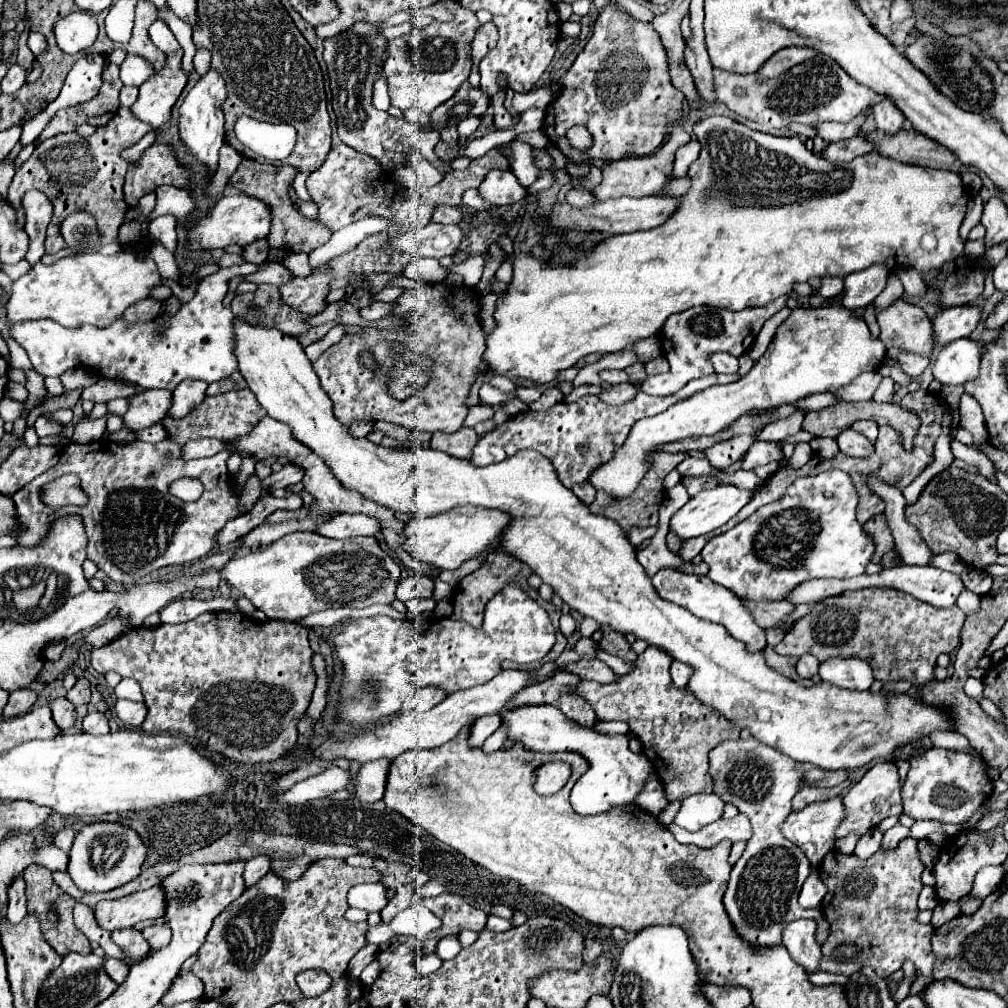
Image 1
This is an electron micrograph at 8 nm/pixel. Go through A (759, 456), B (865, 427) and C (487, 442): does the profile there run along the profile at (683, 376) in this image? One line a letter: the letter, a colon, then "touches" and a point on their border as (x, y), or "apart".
A: apart
B: apart
C: touches (675, 392)

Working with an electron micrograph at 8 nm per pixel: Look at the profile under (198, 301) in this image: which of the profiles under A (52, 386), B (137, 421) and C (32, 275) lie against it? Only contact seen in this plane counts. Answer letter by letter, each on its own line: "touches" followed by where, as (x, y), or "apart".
A: touches (51, 376)
B: touches (159, 388)
C: touches (64, 325)

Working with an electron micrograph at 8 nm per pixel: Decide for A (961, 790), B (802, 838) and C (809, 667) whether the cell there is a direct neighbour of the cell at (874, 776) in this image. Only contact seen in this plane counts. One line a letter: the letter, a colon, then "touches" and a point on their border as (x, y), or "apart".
A: touches (901, 800)
B: touches (841, 818)
C: apart

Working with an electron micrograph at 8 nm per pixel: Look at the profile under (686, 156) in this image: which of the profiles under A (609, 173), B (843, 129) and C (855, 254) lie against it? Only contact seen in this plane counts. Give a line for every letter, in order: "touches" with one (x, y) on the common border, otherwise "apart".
A: touches (674, 156)
B: apart
C: touches (698, 155)

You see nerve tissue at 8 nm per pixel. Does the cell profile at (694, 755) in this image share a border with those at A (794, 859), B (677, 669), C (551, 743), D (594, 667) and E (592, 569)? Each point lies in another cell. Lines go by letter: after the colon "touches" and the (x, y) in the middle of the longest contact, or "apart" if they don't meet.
A: touches (708, 759)
B: touches (671, 678)
C: touches (649, 761)
D: touches (600, 682)
E: touches (713, 708)

